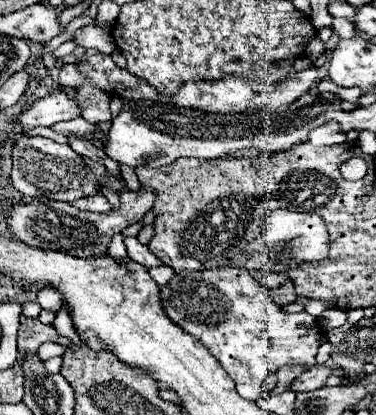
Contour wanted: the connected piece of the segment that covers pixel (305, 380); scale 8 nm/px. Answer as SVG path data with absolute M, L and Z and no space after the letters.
M314 365L312 369L304 371L302 375L298 375L292 385L288 389L292 389L294 393L302 393L302 391L314 391L320 389L326 381L326 377L330 375L330 369L324 365Z

